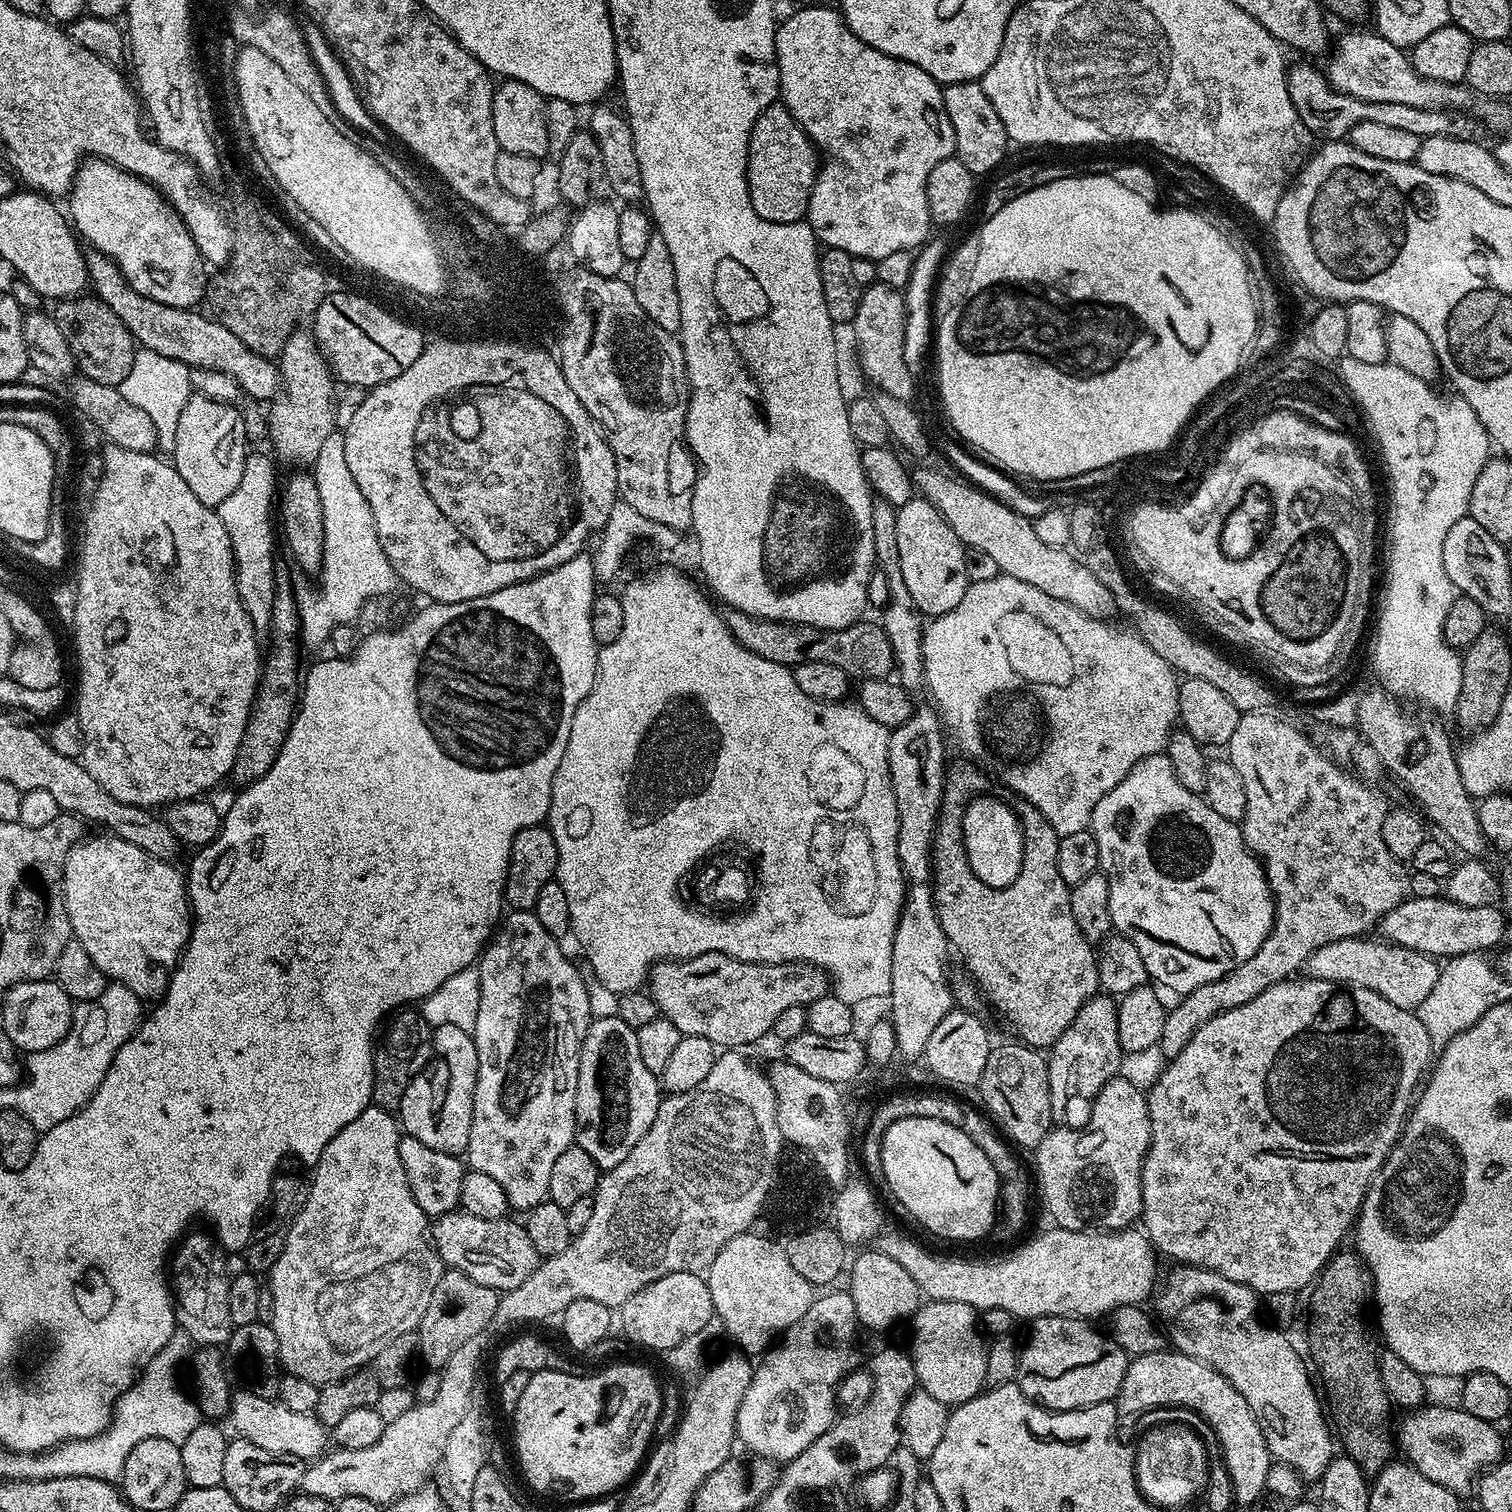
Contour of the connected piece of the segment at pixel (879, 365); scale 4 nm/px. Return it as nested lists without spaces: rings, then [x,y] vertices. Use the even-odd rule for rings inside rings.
[[[879,282],[865,287],[860,293],[856,316],[850,328],[856,331],[856,348],[860,351],[860,368],[873,384],[877,393],[885,392],[893,398],[911,401],[916,392],[917,377],[907,369],[903,353],[907,310],[904,308],[904,292]]]

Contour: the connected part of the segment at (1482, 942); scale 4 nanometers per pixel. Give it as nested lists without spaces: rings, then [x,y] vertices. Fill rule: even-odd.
[[[1441,895],[1420,899],[1411,897],[1391,908],[1378,928],[1389,943],[1416,949],[1433,958],[1467,956],[1486,952],[1503,938],[1506,920],[1501,913],[1494,915],[1494,911],[1492,906],[1466,907]]]

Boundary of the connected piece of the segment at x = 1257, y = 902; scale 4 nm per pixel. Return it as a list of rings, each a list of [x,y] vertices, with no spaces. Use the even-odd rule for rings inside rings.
[[[1167,754],[1147,756],[1145,760],[1139,760],[1130,770],[1130,774],[1126,774],[1126,778],[1122,778],[1122,782],[1118,782],[1118,786],[1114,786],[1114,790],[1107,792],[1102,798],[1102,802],[1098,802],[1092,815],[1090,828],[1096,833],[1098,842],[1099,871],[1108,877],[1110,918],[1113,929],[1119,935],[1130,938],[1130,942],[1134,942],[1138,954],[1142,954],[1142,962],[1146,962],[1149,977],[1161,989],[1169,988],[1172,992],[1180,992],[1176,994],[1187,994],[1198,986],[1206,986],[1206,982],[1214,982],[1218,978],[1222,978],[1227,972],[1234,971],[1242,962],[1254,958],[1254,954],[1270,934],[1272,923],[1276,921],[1276,901],[1272,898],[1264,865],[1244,841],[1241,825],[1237,821],[1222,818],[1222,814],[1210,810],[1204,796],[1196,796],[1190,790],[1186,790],[1186,786],[1182,786],[1182,782],[1178,782]]]

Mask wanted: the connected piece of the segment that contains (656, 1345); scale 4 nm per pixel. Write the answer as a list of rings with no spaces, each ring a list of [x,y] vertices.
[[[694,1272],[666,1274],[658,1282],[650,1282],[638,1294],[634,1294],[619,1309],[618,1320],[624,1323],[624,1332],[636,1344],[653,1348],[659,1354],[678,1346],[691,1335],[698,1334],[703,1327],[714,1320],[714,1309],[707,1279]]]

